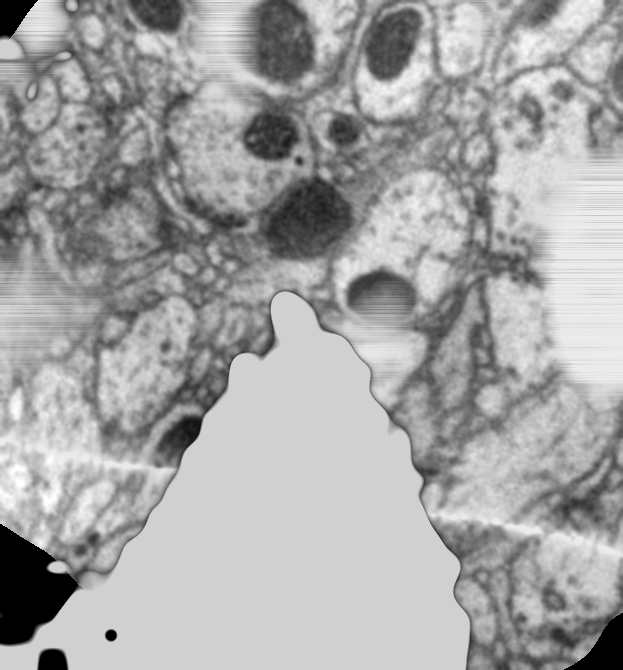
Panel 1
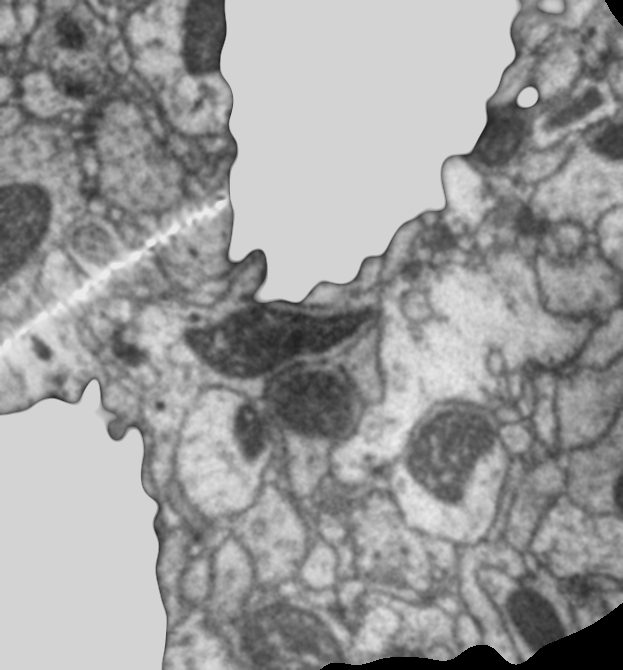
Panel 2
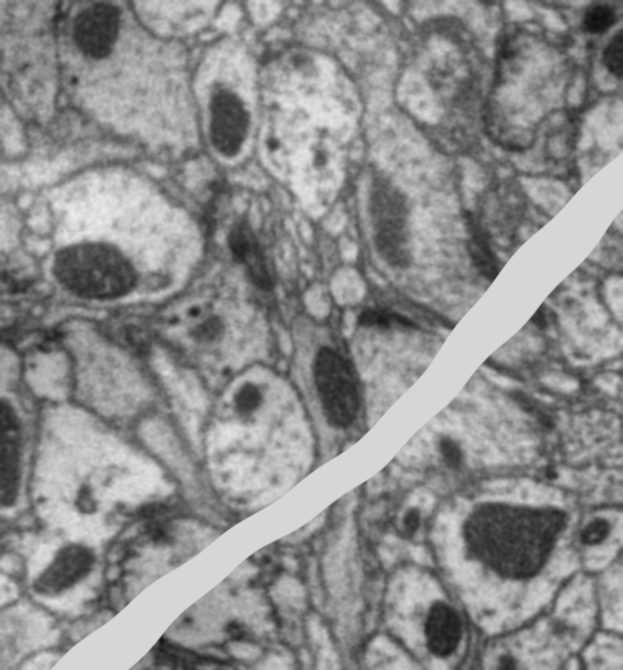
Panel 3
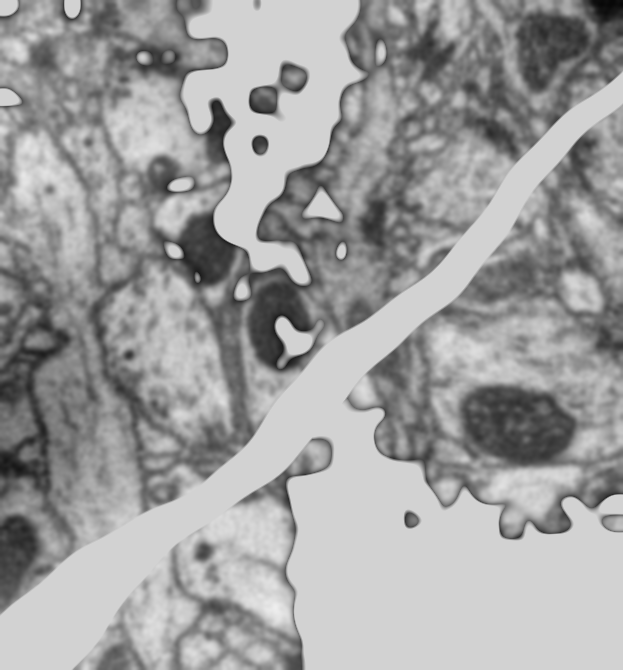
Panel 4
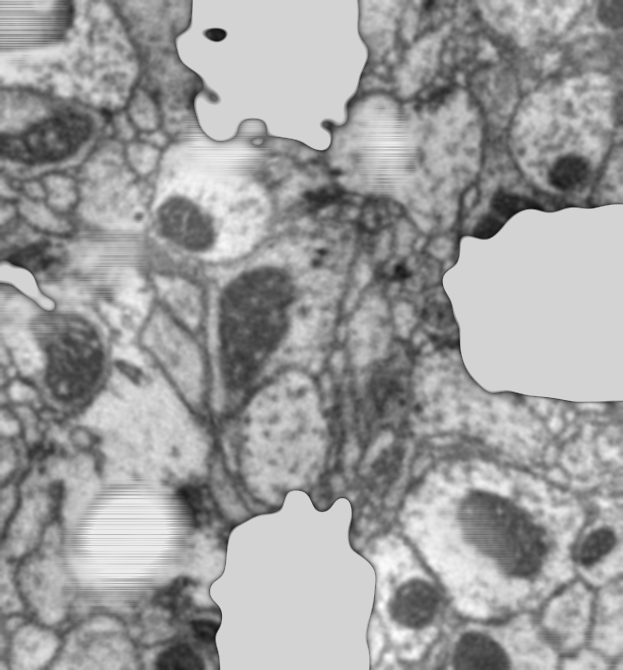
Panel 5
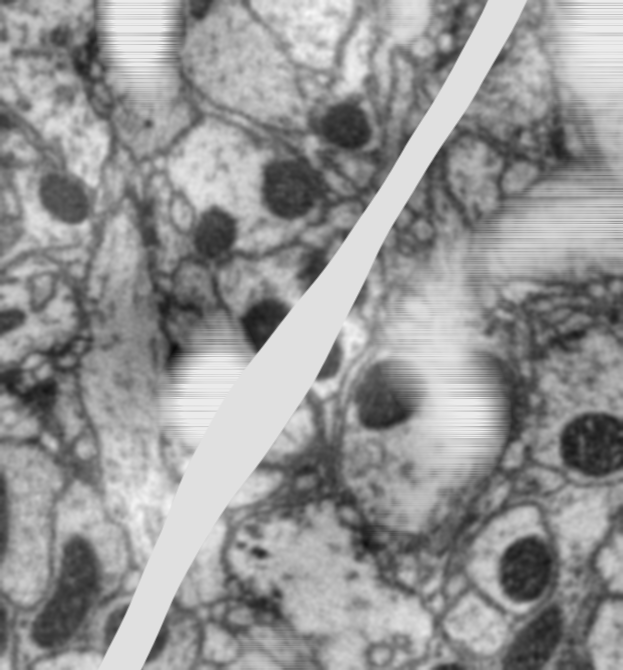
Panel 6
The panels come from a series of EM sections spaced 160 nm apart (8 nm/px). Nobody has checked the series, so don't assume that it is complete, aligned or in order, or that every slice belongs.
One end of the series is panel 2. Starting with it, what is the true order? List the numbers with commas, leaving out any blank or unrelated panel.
2, 5, 3, 1, 6, 4

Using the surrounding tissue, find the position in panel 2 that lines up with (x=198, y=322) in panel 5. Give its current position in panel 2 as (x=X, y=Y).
(x=310, y=382)

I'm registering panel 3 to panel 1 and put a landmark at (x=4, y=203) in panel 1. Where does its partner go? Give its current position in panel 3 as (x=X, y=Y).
(x=543, y=171)

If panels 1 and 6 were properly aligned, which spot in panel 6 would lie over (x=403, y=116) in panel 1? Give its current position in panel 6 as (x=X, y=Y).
(x=483, y=541)

